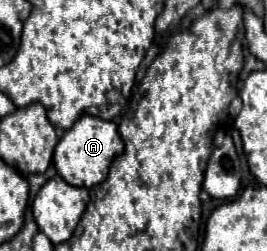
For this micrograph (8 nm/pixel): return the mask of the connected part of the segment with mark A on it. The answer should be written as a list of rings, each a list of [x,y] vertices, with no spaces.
[[[81,116],[73,124],[73,128],[67,130],[65,136],[59,140],[53,154],[53,162],[65,182],[69,182],[71,186],[91,188],[107,178],[111,160],[115,160],[119,152],[123,152],[123,140],[119,140],[119,130],[115,122],[95,116]]]

